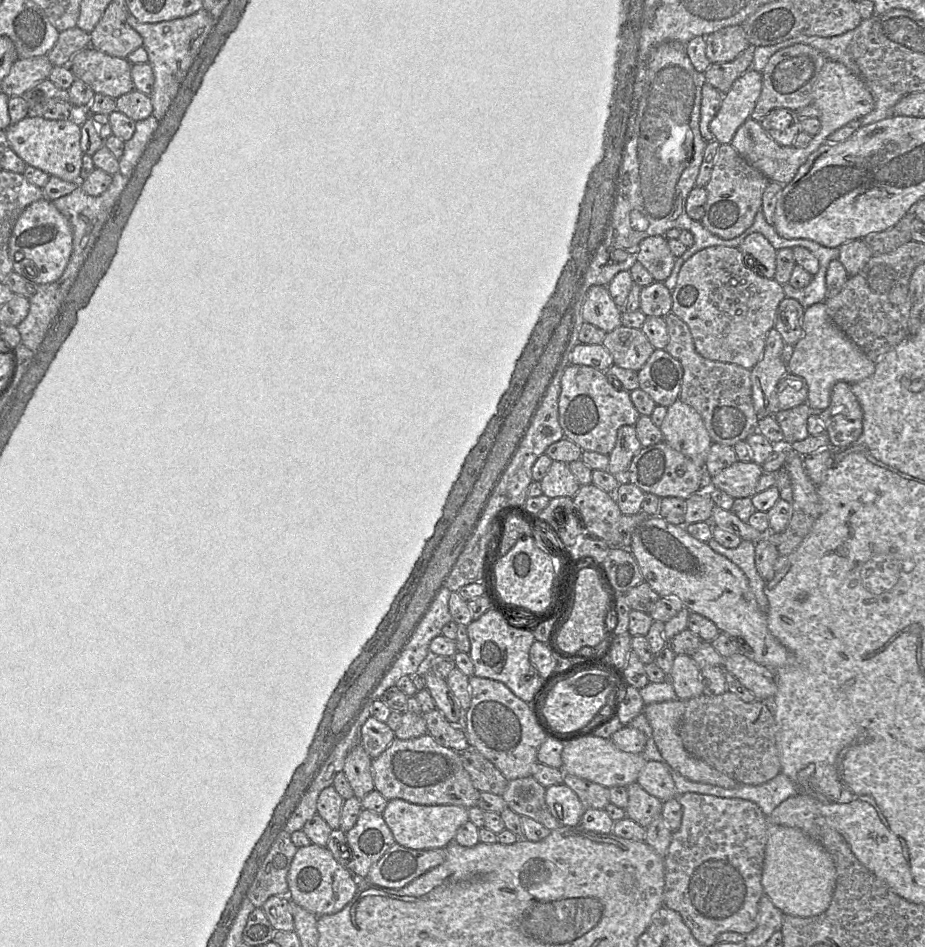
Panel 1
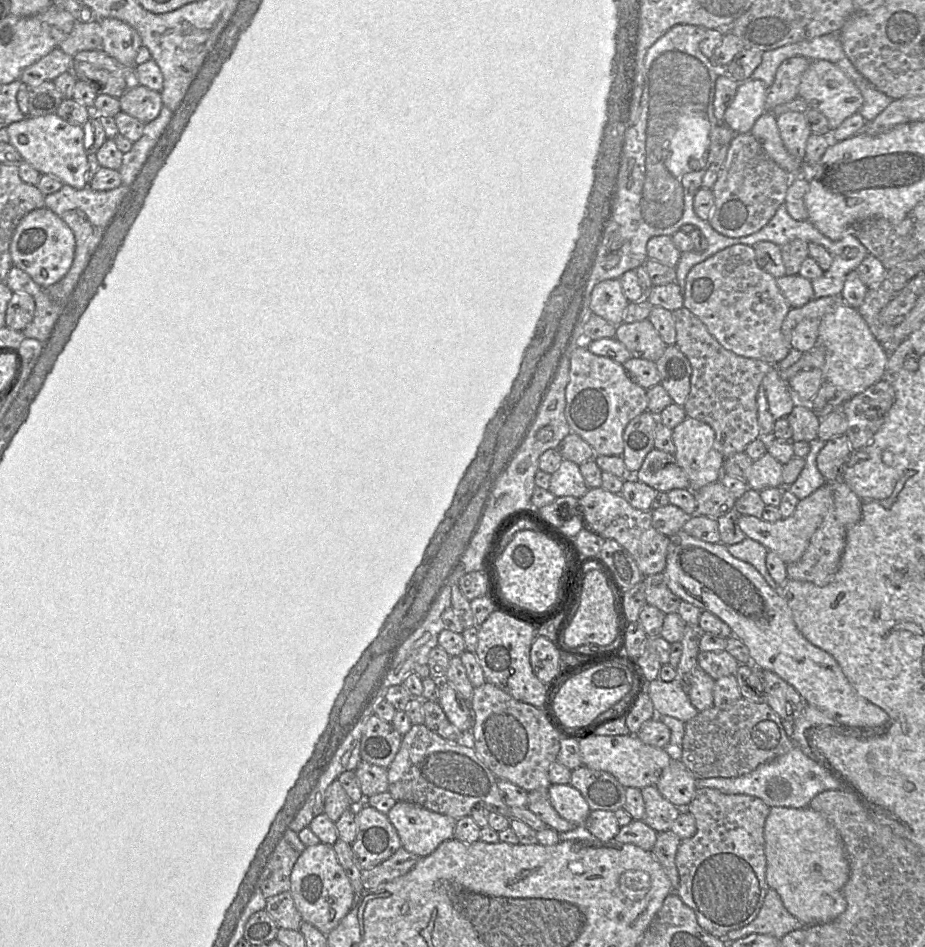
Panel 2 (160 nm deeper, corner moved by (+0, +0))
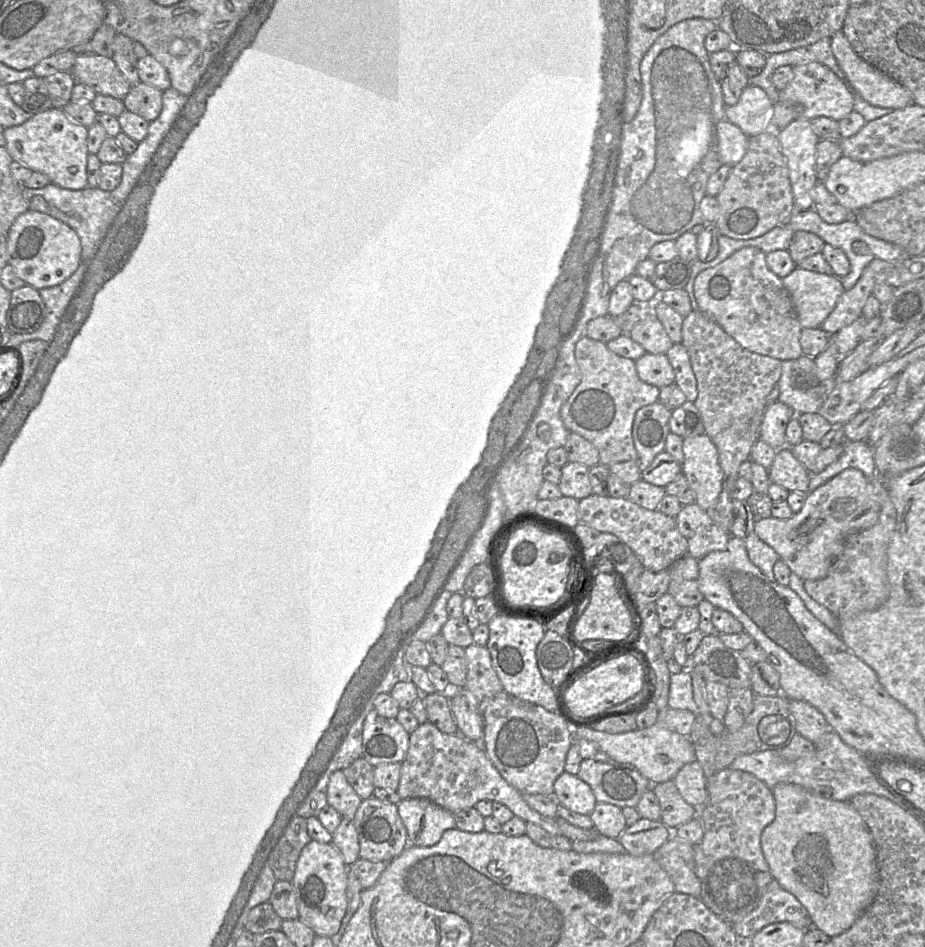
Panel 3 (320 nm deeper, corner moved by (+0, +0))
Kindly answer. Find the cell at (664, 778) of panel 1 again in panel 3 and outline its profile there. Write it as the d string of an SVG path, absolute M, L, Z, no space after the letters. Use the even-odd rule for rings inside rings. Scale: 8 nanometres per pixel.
M697 760L685 764L672 779L682 798L700 809L707 800L707 778Z

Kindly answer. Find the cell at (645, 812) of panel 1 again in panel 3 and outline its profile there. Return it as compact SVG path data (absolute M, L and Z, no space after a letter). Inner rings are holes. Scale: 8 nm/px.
M673 780L653 784L650 789L659 801L660 821L665 826L677 828L697 817L698 809L682 798Z

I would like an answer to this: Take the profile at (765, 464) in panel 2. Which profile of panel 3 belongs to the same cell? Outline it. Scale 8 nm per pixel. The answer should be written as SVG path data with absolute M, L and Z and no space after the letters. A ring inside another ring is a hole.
M790 447L776 451L768 475L771 483L778 484L790 492L808 493L810 472L795 458Z

